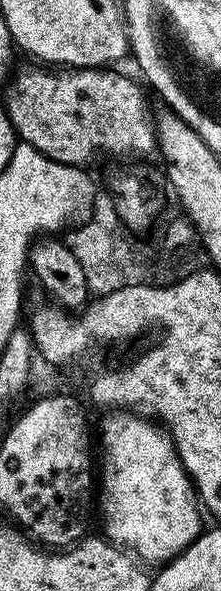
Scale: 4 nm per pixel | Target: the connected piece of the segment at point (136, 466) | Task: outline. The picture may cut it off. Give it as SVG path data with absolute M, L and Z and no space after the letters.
M113 412L106 418L109 419L101 426L101 454L99 450L99 514L101 510L102 516L105 517L104 537L112 542L113 545L119 546L130 555L136 556L142 563L157 562L156 564L168 564L177 555L182 554L190 544L196 542L203 533L203 525L201 526L201 514L203 515L203 510L199 505L198 499L195 497L193 481L189 478L188 472L183 468L183 464L178 460L177 450L173 447L173 440L164 429L158 428L150 419L140 417L132 412Z

